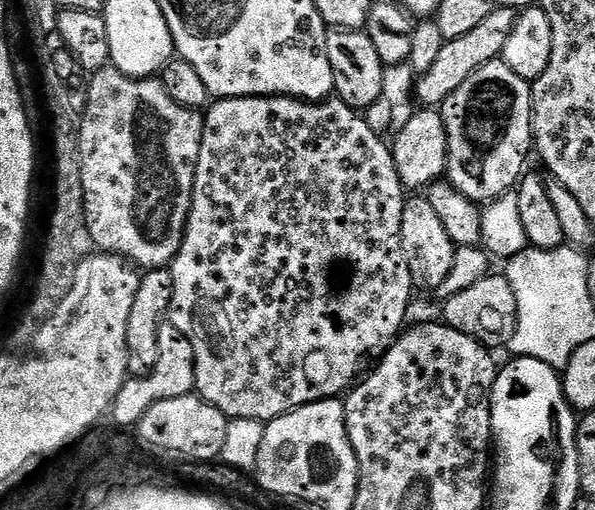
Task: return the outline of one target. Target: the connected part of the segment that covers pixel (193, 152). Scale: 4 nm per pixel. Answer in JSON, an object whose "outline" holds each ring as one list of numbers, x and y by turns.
{"outline":[[119,70,93,71,78,135,84,172,84,212,95,247,118,254,143,271,169,267,180,252,192,208,192,188,202,143,203,115,176,104,157,77,129,78]]}

